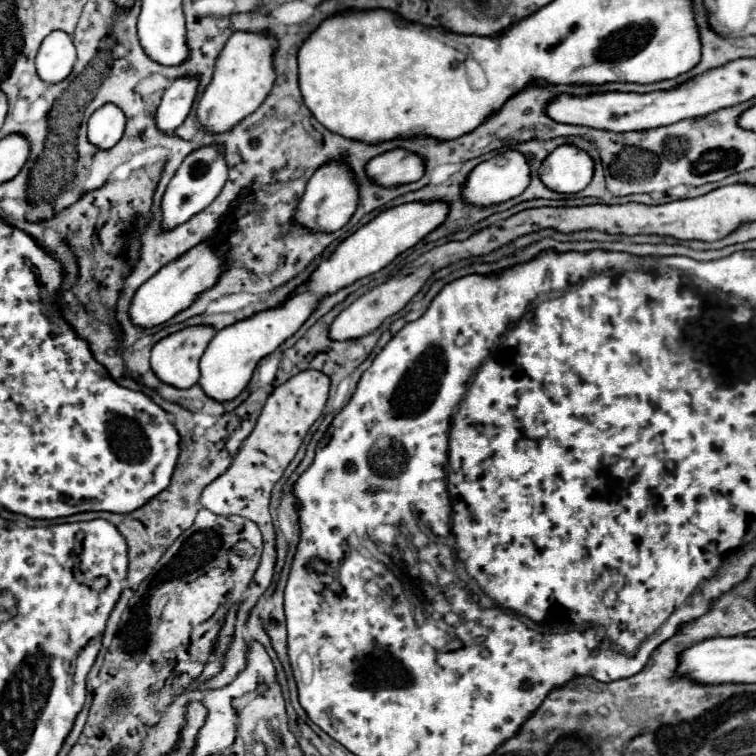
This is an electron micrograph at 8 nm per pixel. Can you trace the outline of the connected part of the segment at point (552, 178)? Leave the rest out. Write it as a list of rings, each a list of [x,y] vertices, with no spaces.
[[[561,145],[541,163],[539,177],[551,191],[579,193],[593,177],[593,159],[573,145]]]

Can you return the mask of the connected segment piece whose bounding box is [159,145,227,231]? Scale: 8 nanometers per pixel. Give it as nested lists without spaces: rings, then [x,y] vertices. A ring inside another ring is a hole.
[[[217,145],[201,147],[201,149],[193,151],[191,155],[187,155],[185,161],[181,163],[181,167],[177,169],[177,173],[173,175],[173,179],[169,181],[167,191],[161,199],[163,221],[159,223],[159,227],[163,231],[171,231],[177,225],[189,221],[195,213],[203,211],[221,193],[221,187],[225,185],[225,179],[227,179],[227,167],[225,167],[221,147],[217,147]]]

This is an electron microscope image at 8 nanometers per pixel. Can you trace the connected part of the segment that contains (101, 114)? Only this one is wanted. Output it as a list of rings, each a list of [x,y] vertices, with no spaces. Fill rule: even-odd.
[[[107,103],[105,107],[97,109],[87,123],[87,139],[97,149],[111,149],[117,145],[117,141],[123,137],[125,129],[125,115],[119,107]]]

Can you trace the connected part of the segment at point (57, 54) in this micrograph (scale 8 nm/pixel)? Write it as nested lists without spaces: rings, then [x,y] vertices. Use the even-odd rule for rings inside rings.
[[[63,31],[49,33],[35,57],[37,75],[45,83],[61,83],[75,65],[75,47],[71,35]]]

